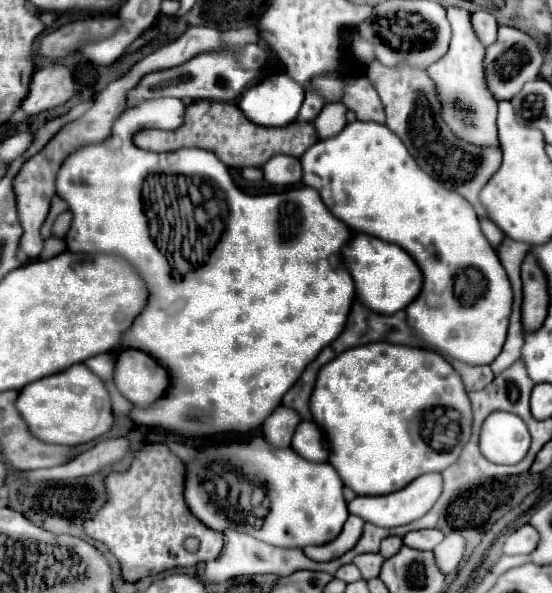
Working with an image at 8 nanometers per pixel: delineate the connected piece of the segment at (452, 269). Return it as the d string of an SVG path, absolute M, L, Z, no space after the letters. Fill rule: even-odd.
M349 123L339 135L317 141L311 149L307 149L307 153L301 157L301 165L303 185L317 189L327 209L331 209L335 217L347 223L349 229L395 243L419 263L425 277L423 291L407 309L407 321L411 321L415 333L419 333L427 345L451 355L453 359L469 365L489 365L501 353L507 339L513 289L495 249L479 229L479 219L475 209L471 209L471 203L463 201L459 193L443 189L439 181L427 177L427 173L415 165L415 159L407 153L407 149L403 149L399 137L395 137L395 133L379 123ZM465 267L473 267L485 277L485 291L471 305L463 305L453 293L455 275Z

